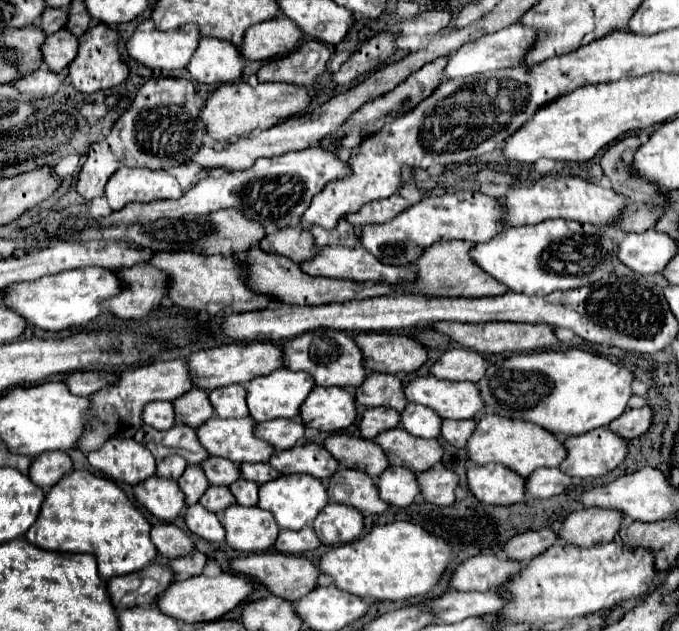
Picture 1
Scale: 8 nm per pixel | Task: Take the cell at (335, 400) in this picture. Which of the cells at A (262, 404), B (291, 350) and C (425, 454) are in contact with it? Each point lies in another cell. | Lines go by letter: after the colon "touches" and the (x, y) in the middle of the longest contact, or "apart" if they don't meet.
A: touches (305, 399)
B: touches (337, 385)
C: apart

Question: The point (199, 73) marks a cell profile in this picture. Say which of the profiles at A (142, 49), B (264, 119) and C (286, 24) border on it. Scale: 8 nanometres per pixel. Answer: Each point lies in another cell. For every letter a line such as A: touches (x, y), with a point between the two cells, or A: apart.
A: touches (195, 51)
B: touches (229, 82)
C: touches (243, 53)

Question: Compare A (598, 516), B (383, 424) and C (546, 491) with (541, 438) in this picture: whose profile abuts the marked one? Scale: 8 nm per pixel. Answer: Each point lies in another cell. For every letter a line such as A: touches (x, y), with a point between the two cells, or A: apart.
A: apart
B: apart
C: touches (542, 467)

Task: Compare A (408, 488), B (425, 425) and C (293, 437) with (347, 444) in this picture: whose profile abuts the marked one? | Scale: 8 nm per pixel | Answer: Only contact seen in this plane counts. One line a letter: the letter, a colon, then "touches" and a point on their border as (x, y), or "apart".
A: touches (383, 472)
B: apart
C: apart

